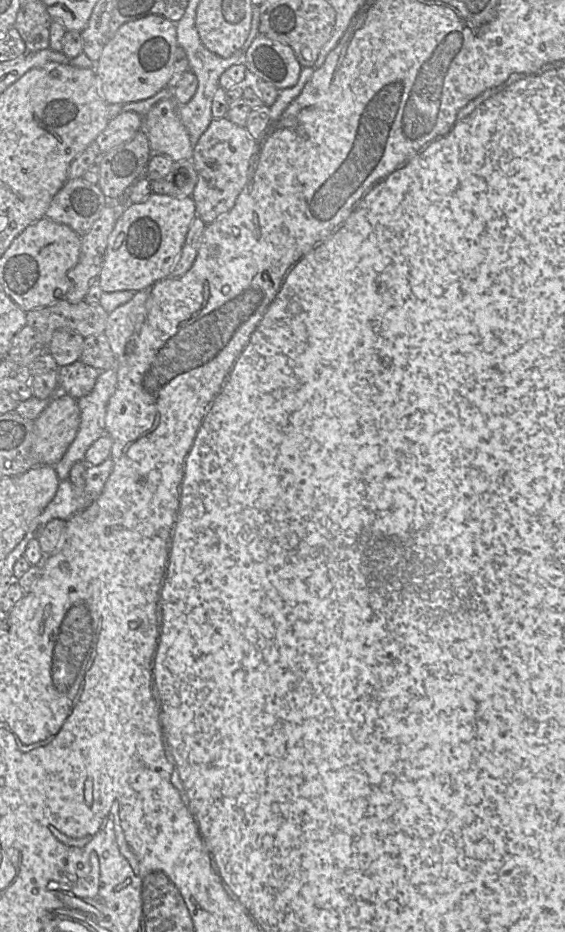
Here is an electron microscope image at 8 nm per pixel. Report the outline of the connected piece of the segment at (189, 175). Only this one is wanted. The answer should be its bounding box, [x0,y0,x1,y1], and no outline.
[151,160,198,197]

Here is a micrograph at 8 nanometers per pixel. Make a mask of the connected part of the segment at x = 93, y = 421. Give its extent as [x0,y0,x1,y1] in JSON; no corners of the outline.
[54,368,117,480]

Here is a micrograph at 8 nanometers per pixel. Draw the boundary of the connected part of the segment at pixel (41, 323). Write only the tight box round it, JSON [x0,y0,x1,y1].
[26,300,108,352]

